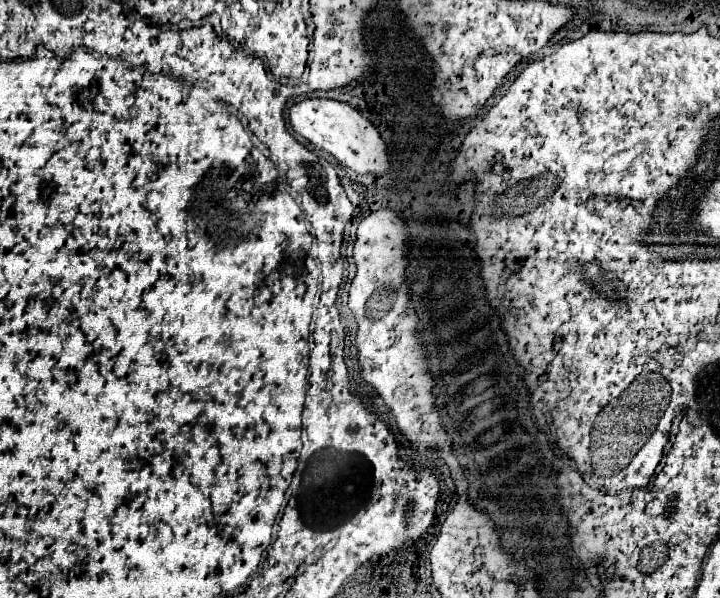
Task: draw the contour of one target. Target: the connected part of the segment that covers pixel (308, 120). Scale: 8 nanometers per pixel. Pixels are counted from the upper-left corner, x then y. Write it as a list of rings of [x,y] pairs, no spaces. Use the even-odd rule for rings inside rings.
[[[307,98],[291,106],[289,110],[289,122],[291,128],[309,140],[315,148],[321,148],[329,154],[333,154],[343,166],[355,170],[357,174],[369,174],[383,176],[389,170],[389,156],[387,146],[377,132],[377,128],[361,116],[355,108],[351,108],[345,102],[337,102],[331,98]]]

